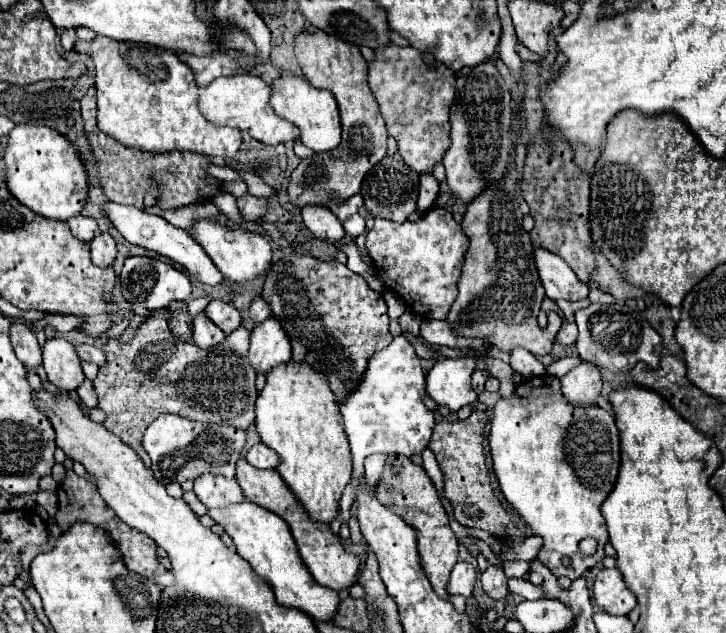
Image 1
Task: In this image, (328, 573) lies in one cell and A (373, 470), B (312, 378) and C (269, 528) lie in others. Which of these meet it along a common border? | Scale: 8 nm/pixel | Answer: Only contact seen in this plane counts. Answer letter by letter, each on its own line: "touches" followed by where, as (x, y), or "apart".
A: apart
B: touches (297, 499)
C: touches (294, 543)

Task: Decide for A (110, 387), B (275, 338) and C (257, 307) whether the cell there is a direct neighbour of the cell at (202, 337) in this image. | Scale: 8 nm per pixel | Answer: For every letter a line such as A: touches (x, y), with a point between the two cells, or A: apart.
A: touches (207, 348)
B: apart
C: apart

